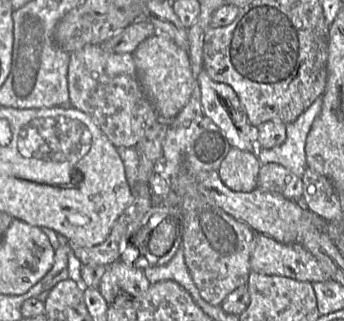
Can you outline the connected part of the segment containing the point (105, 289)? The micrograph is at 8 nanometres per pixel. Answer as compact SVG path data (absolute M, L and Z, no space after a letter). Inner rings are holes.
M118 261L107 267L102 276L98 290L109 305L121 293L126 293L133 299L142 297L151 286L144 270Z

